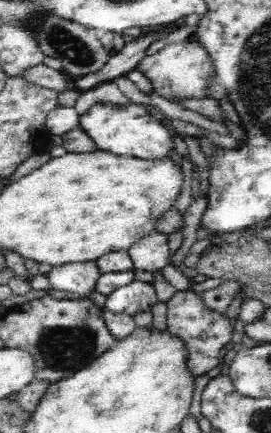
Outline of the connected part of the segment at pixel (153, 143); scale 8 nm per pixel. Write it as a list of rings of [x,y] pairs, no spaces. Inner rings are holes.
[[[96,103],[84,115],[79,116],[80,127],[90,137],[98,150],[109,151],[114,155],[137,156],[138,159],[155,159],[168,156],[174,149],[170,131],[137,104],[120,106],[110,103]]]

